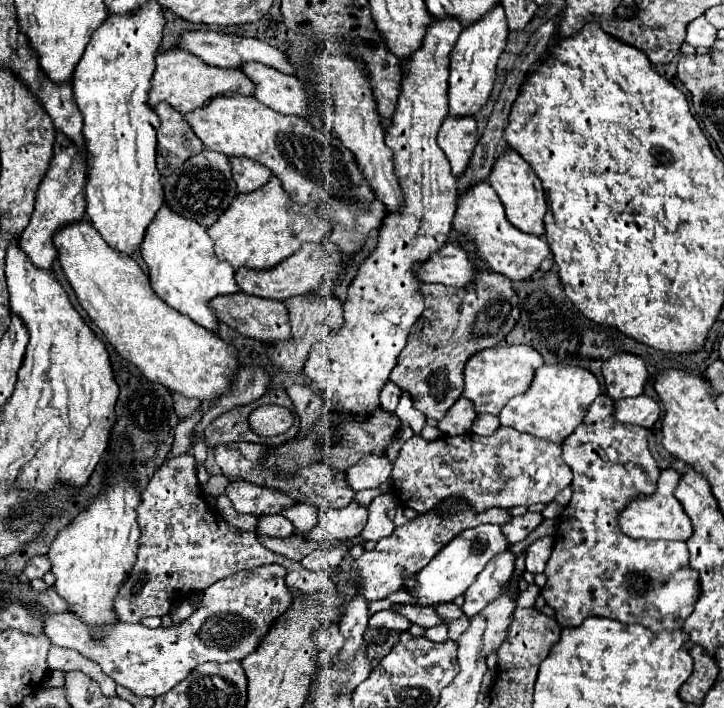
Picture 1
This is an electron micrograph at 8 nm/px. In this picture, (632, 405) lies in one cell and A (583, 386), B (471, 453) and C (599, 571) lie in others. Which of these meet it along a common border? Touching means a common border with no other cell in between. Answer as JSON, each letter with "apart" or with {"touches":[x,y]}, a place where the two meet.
{"A":"apart","B":"apart","C":{"touches":[627,423]}}

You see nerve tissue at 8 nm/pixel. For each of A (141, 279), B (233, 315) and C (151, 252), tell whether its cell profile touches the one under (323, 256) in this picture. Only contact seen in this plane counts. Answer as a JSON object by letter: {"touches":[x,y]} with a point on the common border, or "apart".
{"A":"apart","B":{"touches":[260,296]},"C":{"touches":[235,281]}}

